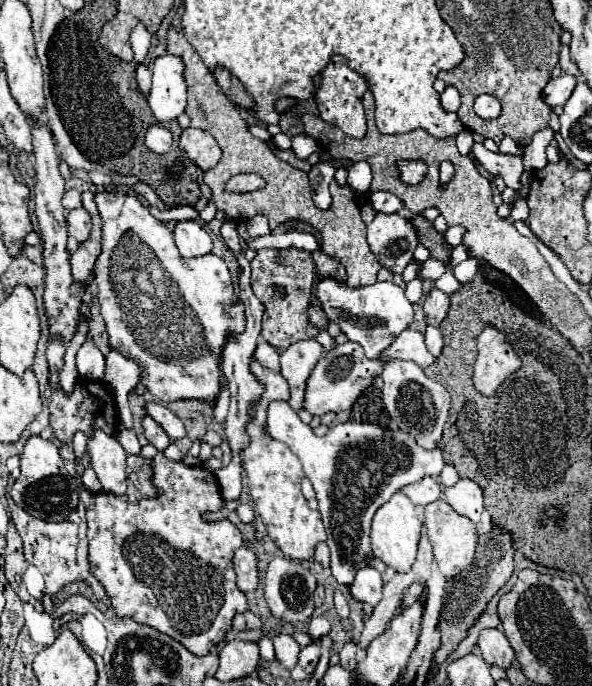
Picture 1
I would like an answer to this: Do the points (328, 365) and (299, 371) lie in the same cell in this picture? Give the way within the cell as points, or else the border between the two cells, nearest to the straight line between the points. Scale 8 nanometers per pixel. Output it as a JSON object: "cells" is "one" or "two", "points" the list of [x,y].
{"cells":"two","points":[[312,417],[302,407],[304,393],[307,380],[313,368],[315,368],[325,352]]}

